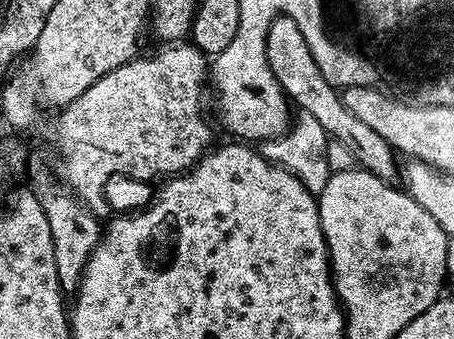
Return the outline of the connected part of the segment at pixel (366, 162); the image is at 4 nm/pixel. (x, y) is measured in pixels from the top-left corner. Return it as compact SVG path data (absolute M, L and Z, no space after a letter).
M280 16L274 20L270 30L267 31L266 56L271 72L282 86L289 101L295 107L297 105L299 111L306 112L317 119L331 139L342 142L350 150L353 161L359 167L388 183L393 183L395 176L397 179L400 166L399 163L396 164L398 158L395 149L390 147L380 134L371 130L370 126L355 118L350 110L346 110L343 97L317 66L317 60L306 44L306 38L303 37L296 20L289 16Z

